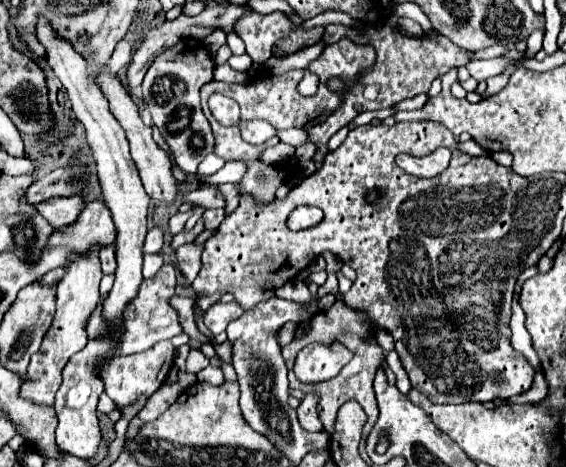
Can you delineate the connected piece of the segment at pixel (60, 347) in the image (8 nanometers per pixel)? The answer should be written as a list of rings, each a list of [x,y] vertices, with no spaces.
[[[94,248],[88,258],[76,256],[74,262],[68,264],[66,268],[68,268],[68,276],[64,276],[64,280],[56,288],[56,314],[54,314],[52,326],[48,328],[40,350],[32,356],[28,366],[28,380],[24,380],[20,388],[20,396],[24,400],[30,400],[34,404],[44,404],[44,406],[54,404],[54,394],[62,384],[62,370],[66,362],[70,360],[70,356],[74,356],[78,350],[86,346],[88,318],[92,316],[100,300],[98,286],[100,286],[102,272],[100,272],[98,248]]]

